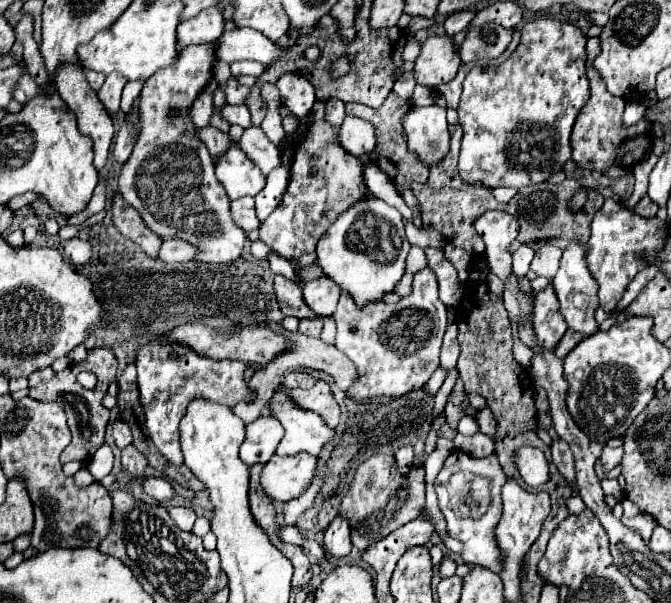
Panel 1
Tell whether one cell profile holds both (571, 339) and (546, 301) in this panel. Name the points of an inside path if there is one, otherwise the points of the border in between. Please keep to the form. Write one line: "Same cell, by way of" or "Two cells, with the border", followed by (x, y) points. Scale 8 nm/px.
Two cells, with the border (554, 352), (554, 349), (559, 345), (559, 342), (562, 340), (562, 337), (564, 337), (564, 333), (566, 333), (566, 331), (569, 328)

